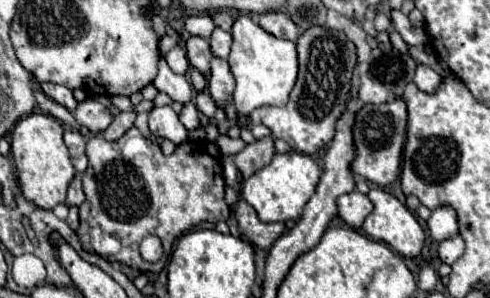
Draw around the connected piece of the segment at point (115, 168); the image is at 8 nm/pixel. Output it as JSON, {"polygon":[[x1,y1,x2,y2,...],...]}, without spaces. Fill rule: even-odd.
{"polygon":[[134,126,120,140,114,140,114,142,108,142,102,136,92,136,86,144,86,156,88,156,88,168,80,174,84,194,86,194,86,204,82,206,82,218,88,216,104,232,108,232,120,240,120,244,122,244,120,254,112,256,112,260,116,258,116,262,120,258,122,264,128,264,136,270,158,274,164,268,166,260,170,258,174,242,184,232,188,232,190,228,194,228,202,222,214,224,220,220,228,220,228,216,230,216,230,208,224,200,226,184,224,184,224,176,222,176,222,154,214,142,208,142,208,140,206,142,204,140,184,142,170,156,166,156,166,154,162,154,158,144,140,136,140,130],[148,234,158,236,162,242,162,248,164,248,162,258,154,264,144,262,140,256,140,250,138,250,142,238,146,238]]}

